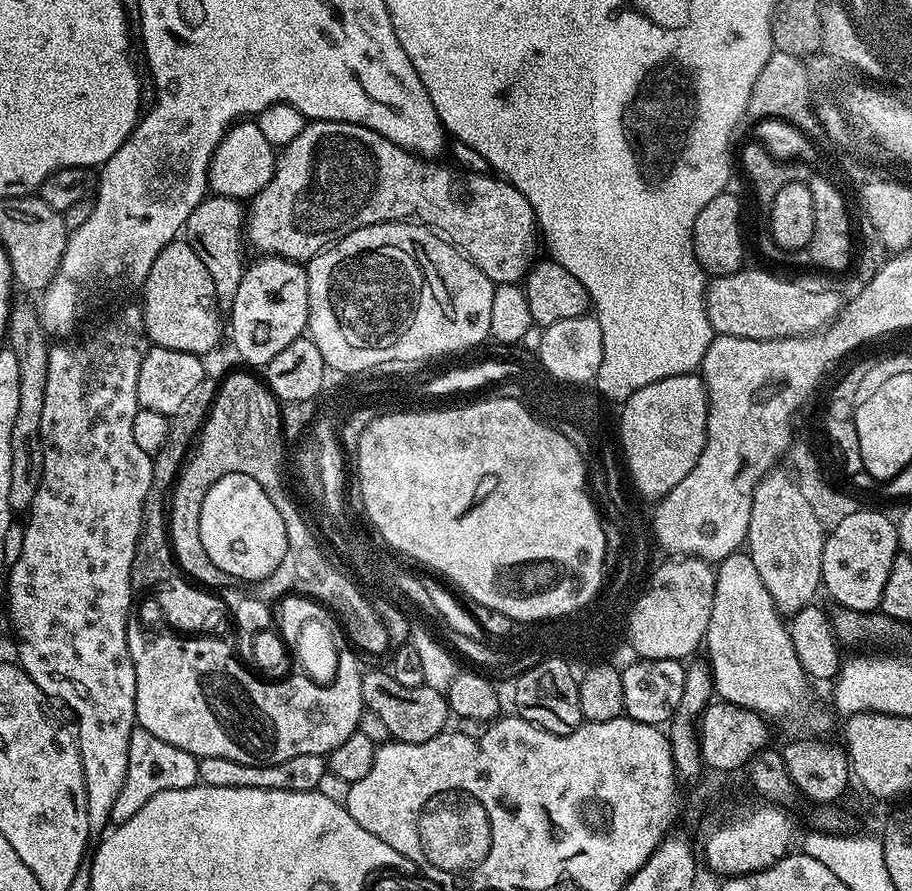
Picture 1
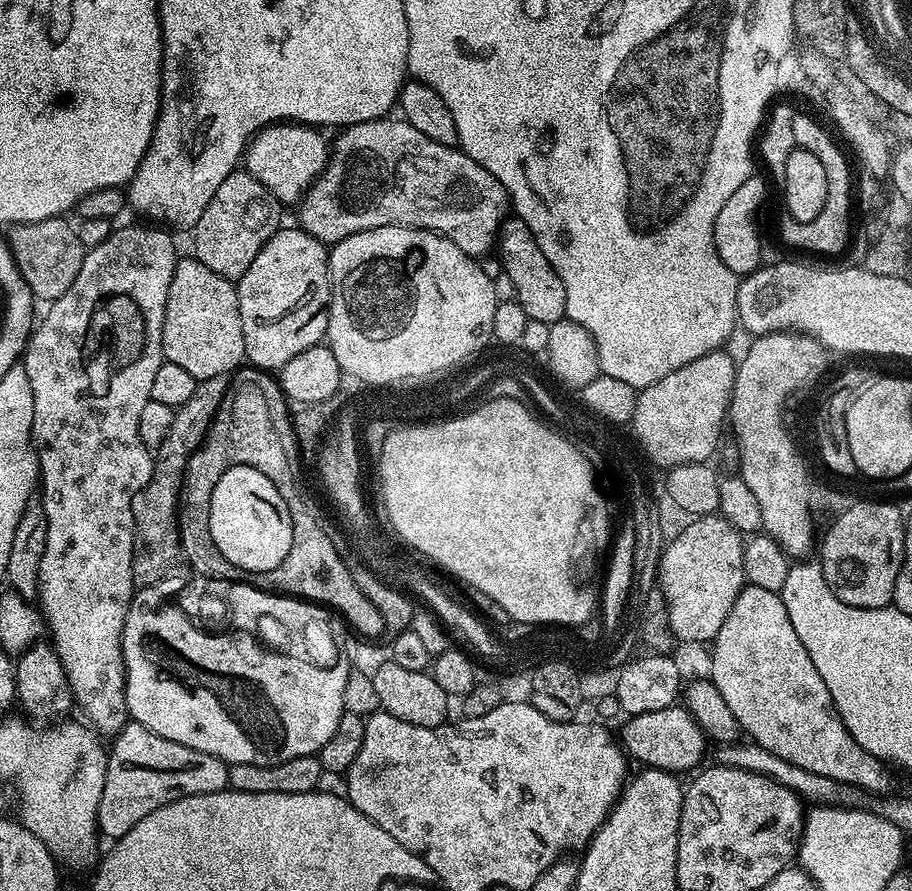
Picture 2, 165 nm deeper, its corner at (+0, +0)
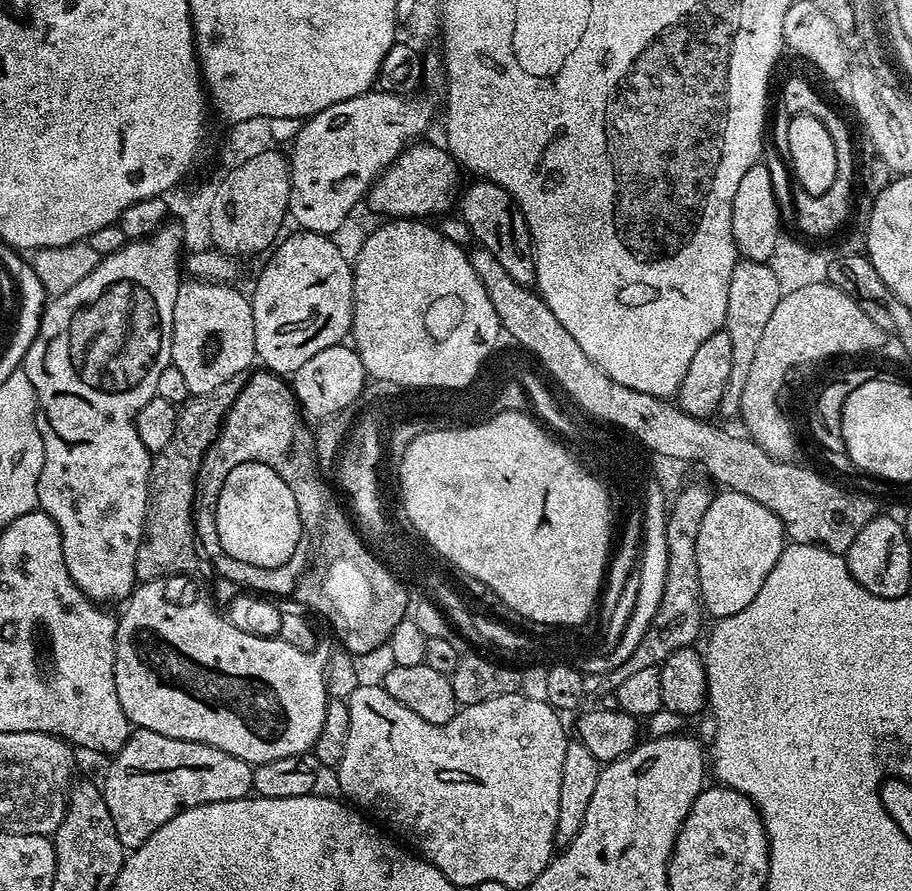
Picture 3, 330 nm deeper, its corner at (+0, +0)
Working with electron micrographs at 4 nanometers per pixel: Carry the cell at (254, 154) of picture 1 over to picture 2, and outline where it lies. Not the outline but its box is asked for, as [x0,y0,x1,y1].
[242,122,330,205]

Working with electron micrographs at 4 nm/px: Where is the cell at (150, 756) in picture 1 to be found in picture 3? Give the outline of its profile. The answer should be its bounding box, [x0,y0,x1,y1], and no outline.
[102,728,253,850]

